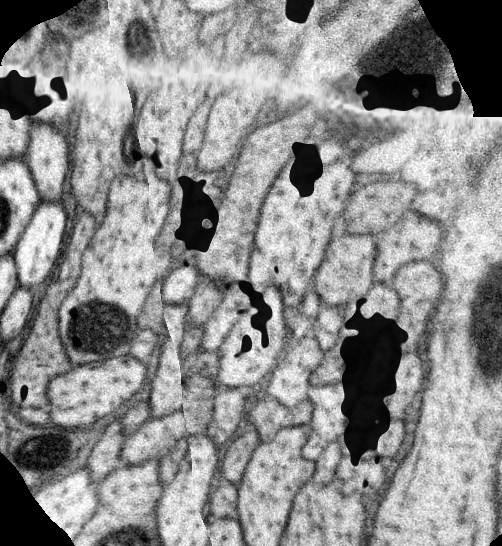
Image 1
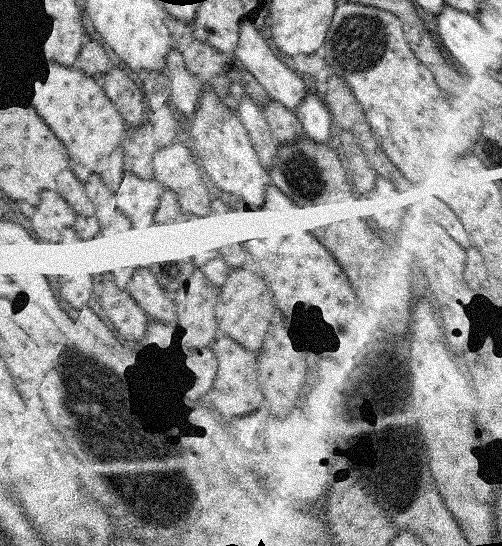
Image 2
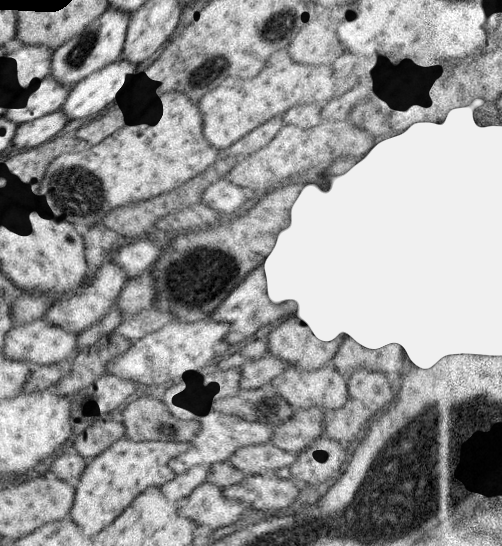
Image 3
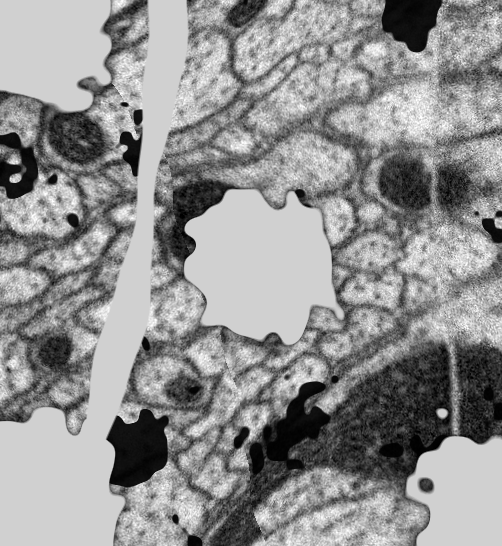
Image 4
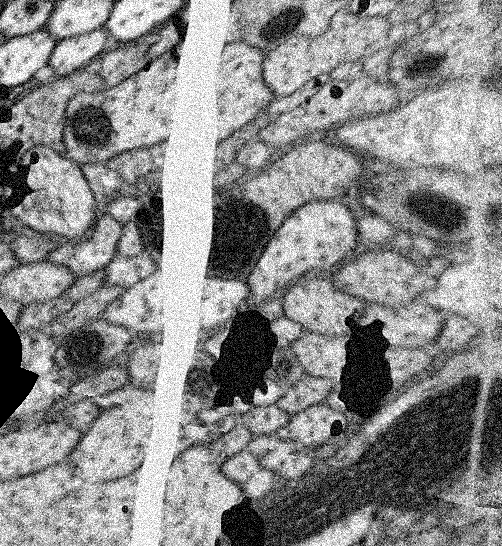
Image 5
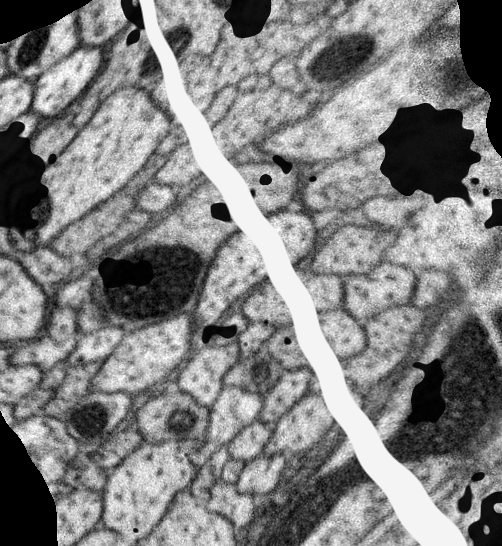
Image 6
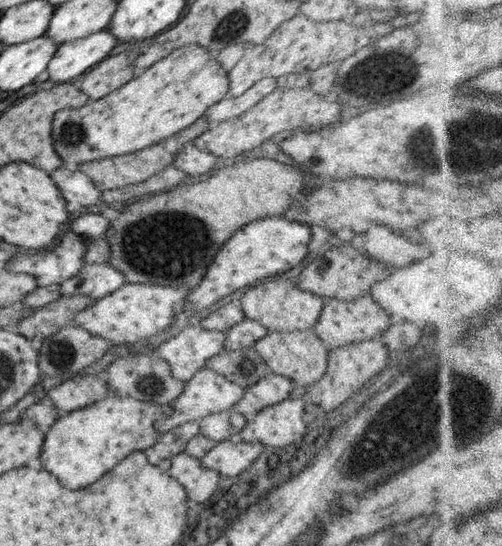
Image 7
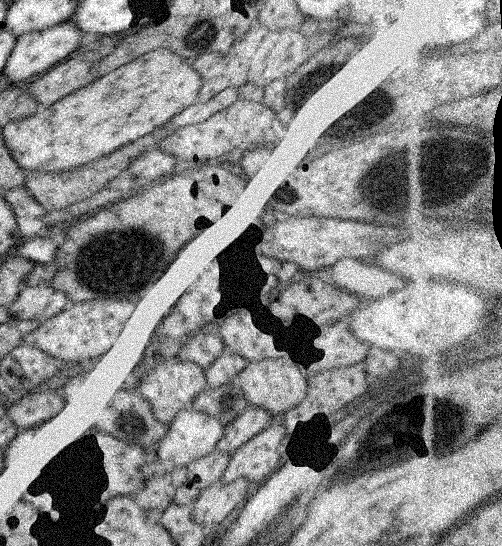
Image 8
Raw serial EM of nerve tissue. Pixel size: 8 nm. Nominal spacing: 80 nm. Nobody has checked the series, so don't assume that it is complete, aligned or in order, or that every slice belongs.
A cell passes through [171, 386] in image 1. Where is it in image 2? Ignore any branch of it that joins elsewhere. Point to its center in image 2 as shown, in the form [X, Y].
[252, 53]

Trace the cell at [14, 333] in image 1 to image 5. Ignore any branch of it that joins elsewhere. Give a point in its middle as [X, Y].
[71, 55]

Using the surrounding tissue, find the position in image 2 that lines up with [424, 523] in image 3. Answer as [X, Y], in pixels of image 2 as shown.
[75, 442]

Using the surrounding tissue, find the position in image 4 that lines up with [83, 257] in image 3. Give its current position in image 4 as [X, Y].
[85, 209]

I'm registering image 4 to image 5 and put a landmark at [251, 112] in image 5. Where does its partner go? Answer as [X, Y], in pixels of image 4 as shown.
[224, 97]

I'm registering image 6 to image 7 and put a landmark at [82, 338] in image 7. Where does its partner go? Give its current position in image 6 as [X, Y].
[98, 403]

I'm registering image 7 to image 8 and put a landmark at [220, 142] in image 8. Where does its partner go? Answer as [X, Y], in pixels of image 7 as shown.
[258, 134]

